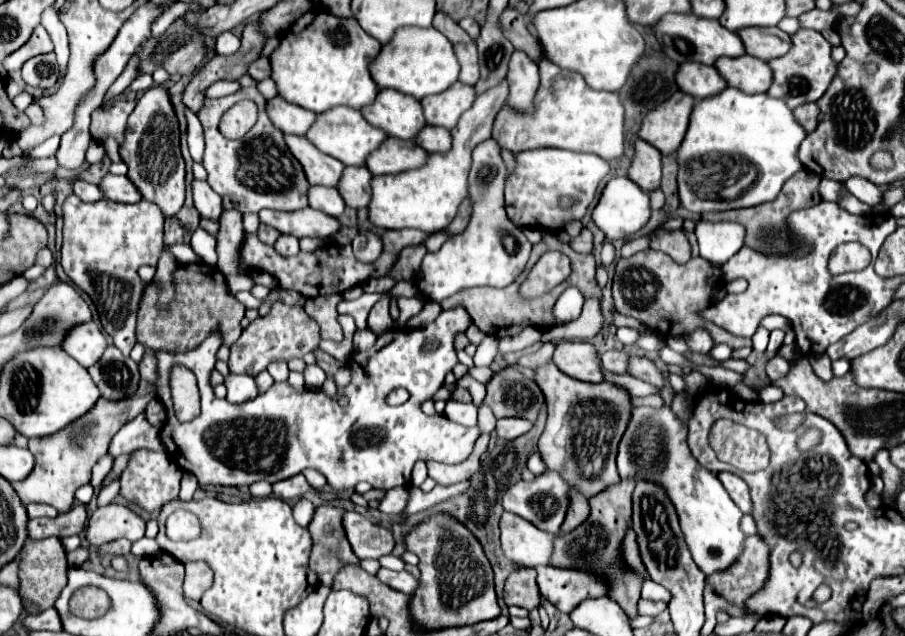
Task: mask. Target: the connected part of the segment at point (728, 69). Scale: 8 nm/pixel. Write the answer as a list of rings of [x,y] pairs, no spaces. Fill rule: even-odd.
[[[744,54],[740,58],[720,58],[716,62],[720,74],[724,74],[728,86],[744,90],[746,94],[768,92],[774,80],[774,72],[766,60]]]

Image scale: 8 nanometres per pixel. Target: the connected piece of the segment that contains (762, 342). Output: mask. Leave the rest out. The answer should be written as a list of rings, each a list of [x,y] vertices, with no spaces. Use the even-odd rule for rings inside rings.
[[[762,326],[756,330],[756,334],[752,336],[752,348],[756,352],[764,352],[766,350],[766,344],[768,344],[768,330],[762,330]]]

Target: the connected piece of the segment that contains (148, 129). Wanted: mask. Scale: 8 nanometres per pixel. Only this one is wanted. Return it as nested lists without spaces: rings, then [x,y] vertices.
[[[154,84],[138,100],[134,112],[128,118],[126,140],[124,146],[120,146],[120,156],[128,166],[128,178],[136,184],[144,200],[150,200],[160,206],[166,216],[174,216],[182,208],[186,192],[186,168],[184,158],[180,154],[178,118],[166,86]]]

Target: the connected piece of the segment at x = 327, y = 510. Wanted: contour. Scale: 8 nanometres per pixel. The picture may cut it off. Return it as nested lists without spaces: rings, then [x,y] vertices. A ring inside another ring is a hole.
[[[318,506],[308,526],[312,534],[312,552],[308,564],[324,586],[332,586],[336,574],[346,564],[360,566],[360,560],[352,552],[342,526],[344,512],[346,510],[334,506]]]

